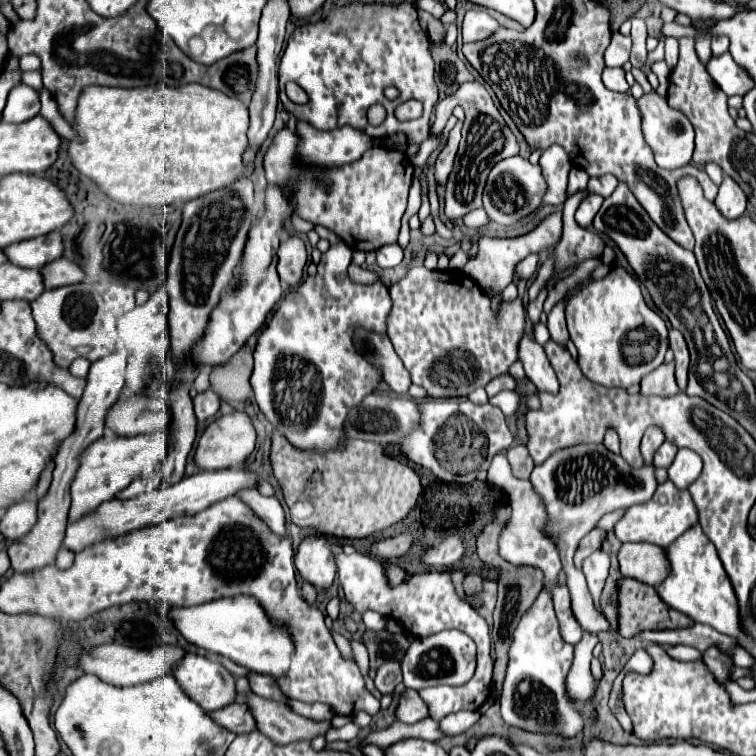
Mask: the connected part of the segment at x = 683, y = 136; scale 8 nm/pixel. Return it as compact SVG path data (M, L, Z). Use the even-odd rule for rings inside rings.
M656 91L644 93L638 99L638 109L642 113L642 133L648 141L648 145L654 151L654 159L662 169L676 169L682 165L688 165L694 151L694 127L686 119L686 115L678 109L672 109L662 95Z

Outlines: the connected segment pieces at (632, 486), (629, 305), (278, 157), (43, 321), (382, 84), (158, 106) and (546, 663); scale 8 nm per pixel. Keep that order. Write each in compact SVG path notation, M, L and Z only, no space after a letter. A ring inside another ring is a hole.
M580 443L574 447L558 449L544 463L536 465L532 471L530 481L550 511L550 525L548 525L546 533L552 535L560 547L562 565L568 575L572 611L586 633L596 635L600 631L610 631L612 627L594 609L584 573L576 571L572 565L576 547L578 547L580 539L584 535L588 535L606 513L612 513L616 509L628 509L632 505L650 501L658 487L654 471L656 471L654 465L646 465L642 469L632 469L620 455L608 451L604 447L604 443Z
M622 265L610 269L604 279L594 281L588 277L566 293L566 323L578 349L580 369L588 379L604 387L628 389L640 383L644 375L664 363L670 347L666 321L646 305L636 277Z
M282 129L264 155L264 171L268 183L286 185L294 189L292 203L296 215L314 225L332 229L350 249L376 251L382 245L396 243L400 231L400 219L406 211L408 189L412 185L414 165L406 153L388 149L384 145L370 147L360 161L340 169L304 169L294 161L296 135Z
M76 283L68 287L48 289L40 299L30 303L40 339L48 343L54 361L68 367L76 357L96 361L110 353L114 347L116 319L134 307L134 289L120 283Z
M402 3L398 7L350 5L344 9L332 11L326 19L322 19L318 23L308 23L308 25L298 27L290 35L290 41L280 59L278 77L280 77L280 101L284 103L286 111L290 111L296 119L304 119L304 121L312 123L316 129L336 129L342 125L352 125L356 129L366 131L374 139L384 139L390 133L402 131L408 135L408 143L422 143L430 133L430 117L434 113L434 105L438 103L438 87L434 83L434 61L430 57L430 41L428 41L428 35L418 25L416 7L408 5L408 3ZM288 81L298 83L306 91L306 95L310 99L306 105L296 105L288 99L288 95L284 93L284 85ZM388 85L394 85L400 89L400 97L396 101L388 101L384 97L384 89ZM408 99L422 101L424 113L420 119L402 123L394 117L394 109ZM374 103L382 103L388 113L384 123L378 127L372 127L366 119L366 109Z
M200 83L168 87L148 85L136 89L86 87L76 109L78 139L70 143L74 167L90 177L110 199L134 207L182 205L196 197L224 189L240 177L254 173L254 161L244 163L242 153L248 149L248 105L228 97L218 89Z
M542 589L536 603L522 615L510 645L508 673L500 697L502 719L530 733L552 733L572 739L584 729L584 717L576 709L576 701L568 697L566 677L572 667L574 647L560 637L558 619L554 615L550 589Z

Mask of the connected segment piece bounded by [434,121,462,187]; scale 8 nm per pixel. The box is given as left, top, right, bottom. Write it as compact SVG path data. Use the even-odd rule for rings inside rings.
M458 121L456 127L450 131L444 149L442 149L440 155L436 157L434 179L436 179L436 185L438 185L438 187L446 187L448 177L450 177L450 173L452 173L454 159L456 159L456 153L458 153L458 143L460 143L460 129L462 129L462 121Z

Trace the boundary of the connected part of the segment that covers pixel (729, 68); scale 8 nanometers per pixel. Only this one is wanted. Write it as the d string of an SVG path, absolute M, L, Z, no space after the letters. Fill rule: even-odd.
M724 53L720 57L712 57L710 63L708 63L708 73L712 75L712 79L716 81L716 85L728 95L740 95L744 97L754 85L750 73L740 67L730 53Z

